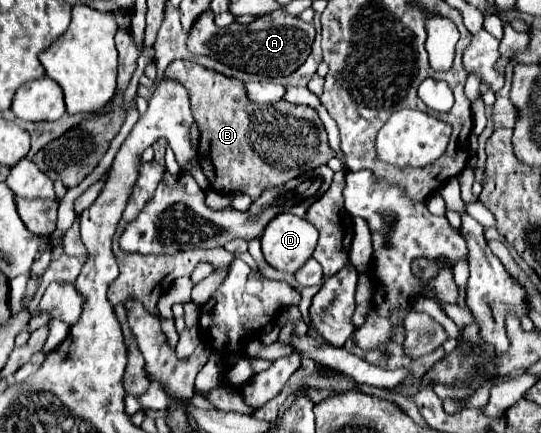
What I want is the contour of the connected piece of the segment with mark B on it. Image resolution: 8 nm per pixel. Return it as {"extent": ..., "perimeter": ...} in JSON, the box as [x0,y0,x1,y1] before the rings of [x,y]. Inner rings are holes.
{"extent":[165,59,335,201],"perimeter":[[[183,59],[173,61],[167,67],[165,77],[181,81],[191,95],[191,111],[201,129],[199,163],[205,169],[205,176],[211,189],[217,193],[223,193],[223,195],[245,193],[255,201],[257,197],[261,197],[261,191],[267,191],[269,187],[279,187],[287,183],[289,179],[295,179],[297,175],[303,175],[305,171],[325,165],[331,157],[335,157],[335,151],[331,149],[327,141],[325,127],[313,107],[293,105],[287,101],[277,101],[277,103],[267,103],[267,105],[253,103],[247,99],[247,93],[239,79],[225,77],[193,61],[183,61]]]}

